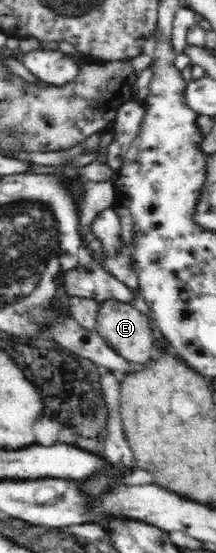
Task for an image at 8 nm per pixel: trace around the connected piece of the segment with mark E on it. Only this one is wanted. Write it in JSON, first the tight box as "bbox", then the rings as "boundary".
{"bbox":[96,299,154,364],"boundary":[[[114,299],[102,301],[96,331],[126,360],[141,364],[151,361],[150,348],[154,336],[148,315],[138,311],[132,303]]]}

